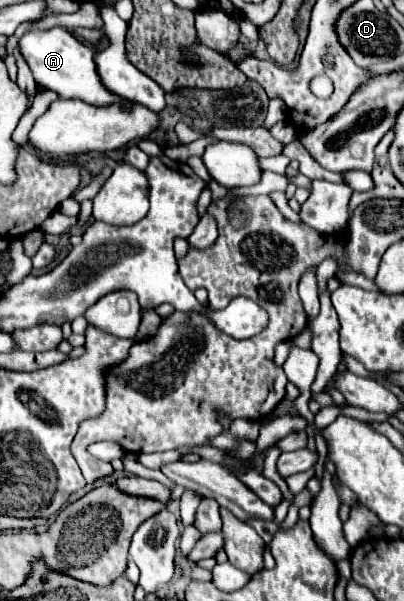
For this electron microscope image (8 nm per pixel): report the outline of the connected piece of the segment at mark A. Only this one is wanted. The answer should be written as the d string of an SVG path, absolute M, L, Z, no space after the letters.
M31 30L31 32L27 32L23 38L21 38L21 42L17 42L19 44L19 52L21 52L21 56L25 58L25 62L27 62L27 66L31 68L31 72L33 72L33 78L35 78L35 82L37 84L43 84L43 86L47 86L47 88L51 88L51 90L55 90L61 98L79 98L79 100L83 100L83 102L87 102L87 104L113 104L115 100L123 100L123 98L115 98L115 96L111 96L109 92L105 92L105 88L103 88L103 84L99 84L99 76L97 76L97 72L95 72L95 62L93 62L93 50L91 48L87 48L87 46L83 46L81 42L77 42L67 30L47 30L47 32L41 32L41 30Z

